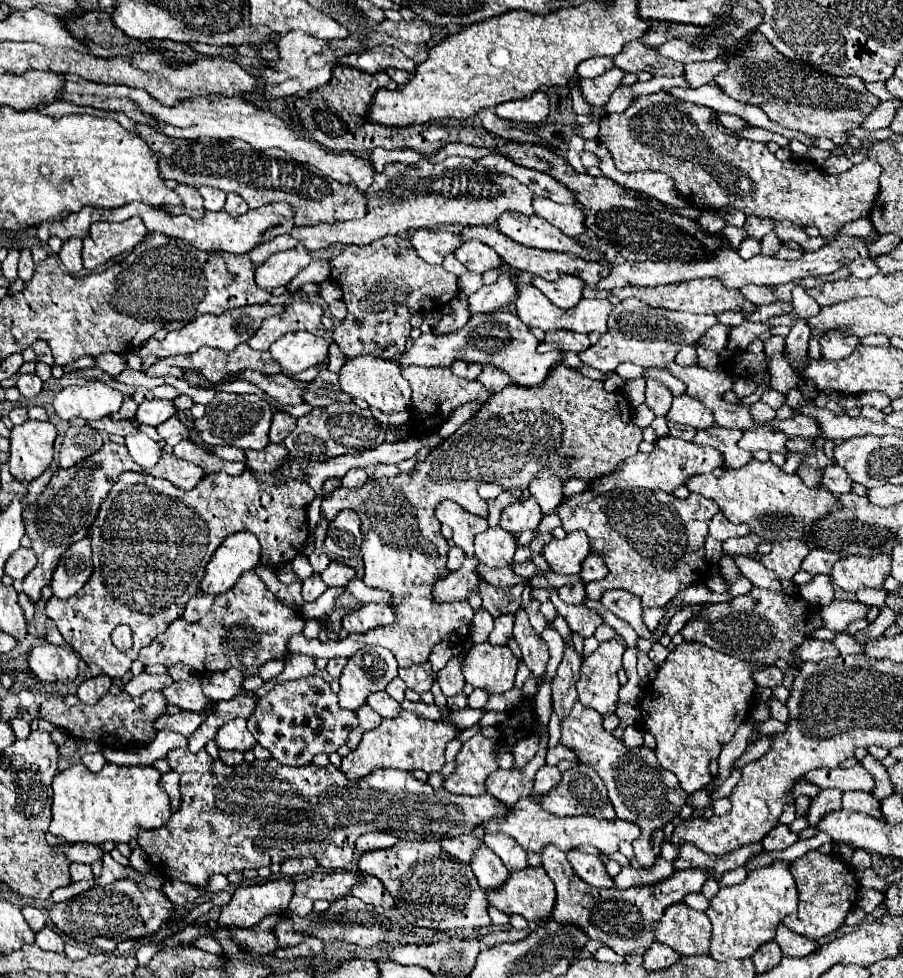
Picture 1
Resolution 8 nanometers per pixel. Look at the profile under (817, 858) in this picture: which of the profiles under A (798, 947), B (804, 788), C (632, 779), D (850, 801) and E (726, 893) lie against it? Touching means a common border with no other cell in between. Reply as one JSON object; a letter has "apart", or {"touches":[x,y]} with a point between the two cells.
{"A":{"touches":[797,932]},"B":"apart","C":"apart","D":"apart","E":{"touches":[796,891]}}

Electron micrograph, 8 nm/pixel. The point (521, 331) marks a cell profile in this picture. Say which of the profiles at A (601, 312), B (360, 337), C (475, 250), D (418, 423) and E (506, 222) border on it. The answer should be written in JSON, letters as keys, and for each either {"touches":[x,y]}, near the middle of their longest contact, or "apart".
{"A":{"touches":[522,321]},"B":{"touches":[403,352]},"C":"apart","D":{"touches":[426,366]},"E":"apart"}

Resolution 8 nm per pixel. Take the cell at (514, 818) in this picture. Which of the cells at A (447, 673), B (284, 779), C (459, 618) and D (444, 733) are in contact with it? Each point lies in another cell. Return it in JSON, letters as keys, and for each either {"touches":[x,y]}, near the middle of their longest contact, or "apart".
{"A":"apart","B":{"touches":[496,816]},"C":"apart","D":"apart"}

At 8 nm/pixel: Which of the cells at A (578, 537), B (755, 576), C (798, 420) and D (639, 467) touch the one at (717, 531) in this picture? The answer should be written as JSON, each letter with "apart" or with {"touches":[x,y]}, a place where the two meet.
{"A":"apart","B":"apart","C":"apart","D":"apart"}

